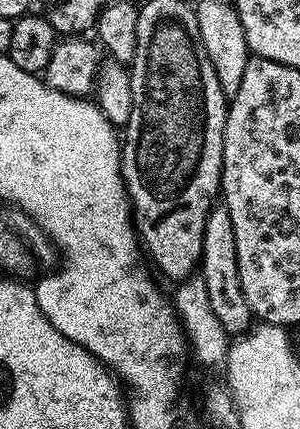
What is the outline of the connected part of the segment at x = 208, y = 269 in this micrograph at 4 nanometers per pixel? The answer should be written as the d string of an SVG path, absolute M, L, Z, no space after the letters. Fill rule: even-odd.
M215 204L204 223L200 274L208 287L213 314L220 319L224 331L229 335L241 335L251 328L252 314L244 299L244 287L240 287L240 271L236 263L236 231L232 231L232 215L228 215L225 204Z

